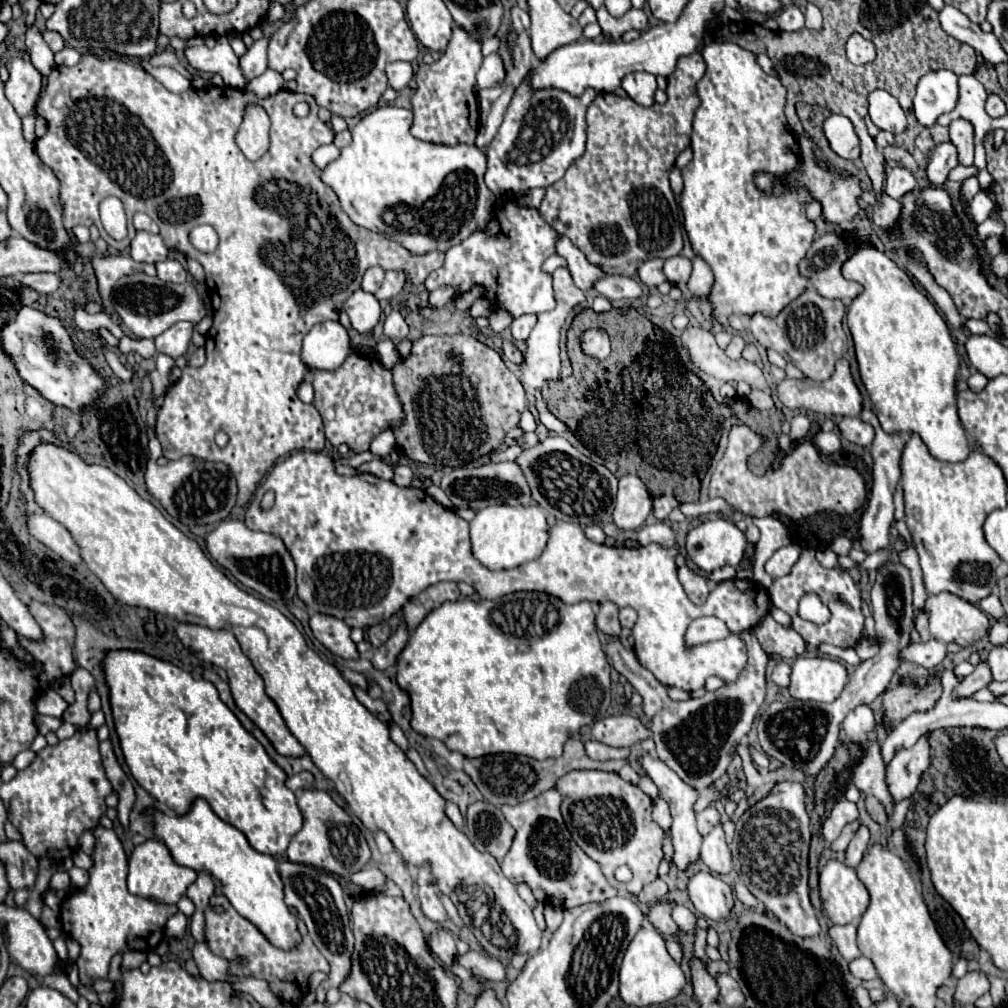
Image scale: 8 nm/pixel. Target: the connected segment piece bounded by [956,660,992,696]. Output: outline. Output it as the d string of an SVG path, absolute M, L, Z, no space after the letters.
M980 660L976 670L968 678L964 678L964 682L960 682L956 686L956 694L958 696L970 696L976 690L984 688L990 680L992 680L992 672L990 672L990 666L988 666L988 660Z

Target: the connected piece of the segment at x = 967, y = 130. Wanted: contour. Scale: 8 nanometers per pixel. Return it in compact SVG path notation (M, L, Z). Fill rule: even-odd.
M958 118L950 124L950 142L958 150L958 164L972 166L974 164L974 130L972 124Z

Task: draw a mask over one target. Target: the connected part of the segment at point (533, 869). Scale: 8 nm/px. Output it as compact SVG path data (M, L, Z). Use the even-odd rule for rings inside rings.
M548 790L530 802L502 806L504 818L516 830L514 844L500 862L502 872L512 882L524 880L532 888L536 900L552 906L574 908L588 902L604 902L606 898L612 898L616 890L608 884L600 866L588 858L572 840L572 834L568 832L560 814L560 802L562 796L558 790Z

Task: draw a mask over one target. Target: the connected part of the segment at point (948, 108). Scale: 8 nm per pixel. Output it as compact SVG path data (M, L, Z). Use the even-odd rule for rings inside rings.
M932 70L916 86L914 114L922 126L934 126L938 116L952 112L958 102L958 76L950 70Z

